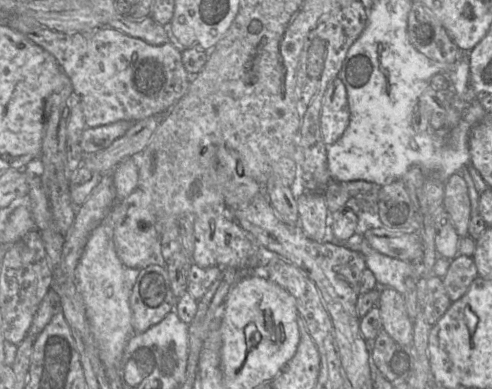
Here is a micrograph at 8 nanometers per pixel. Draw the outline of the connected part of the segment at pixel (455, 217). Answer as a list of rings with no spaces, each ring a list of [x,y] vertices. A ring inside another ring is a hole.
[[[461,173],[452,175],[445,182],[443,208],[449,213],[460,237],[469,236],[471,204],[466,181]]]

